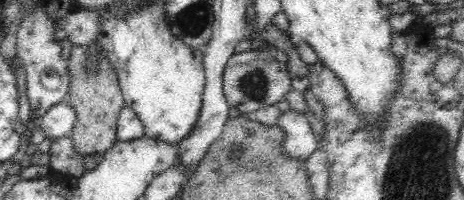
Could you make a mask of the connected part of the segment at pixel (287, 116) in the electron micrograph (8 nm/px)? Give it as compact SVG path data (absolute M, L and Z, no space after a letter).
M287 110L279 117L278 127L284 132L281 150L287 157L306 160L318 148L311 126L303 113Z

